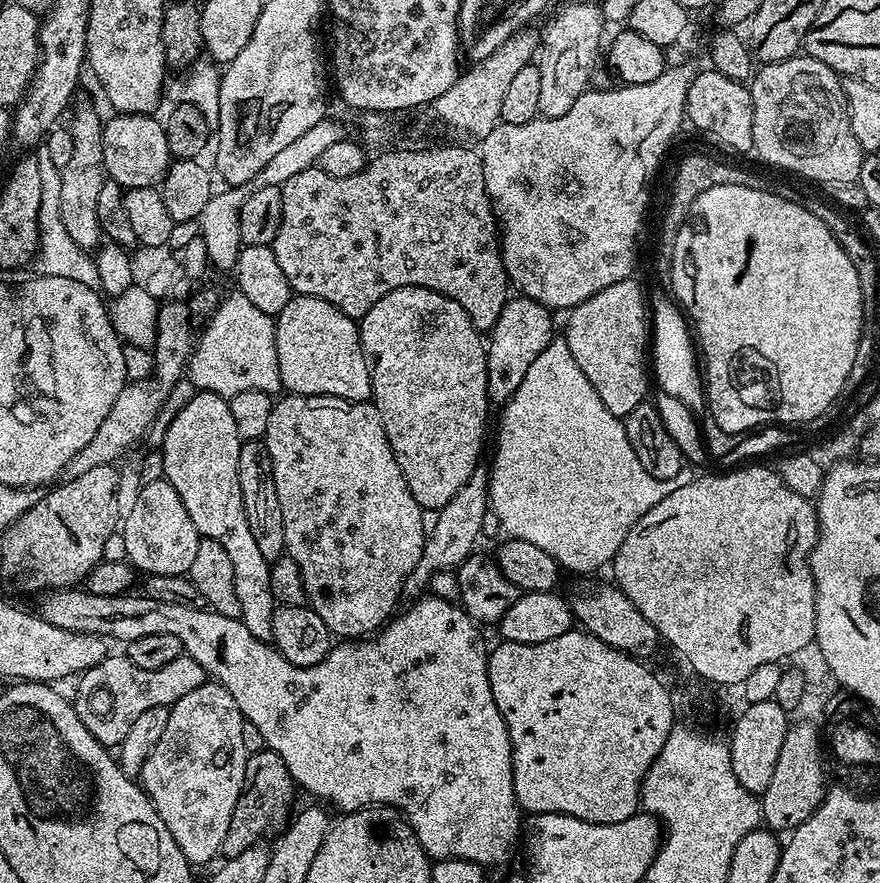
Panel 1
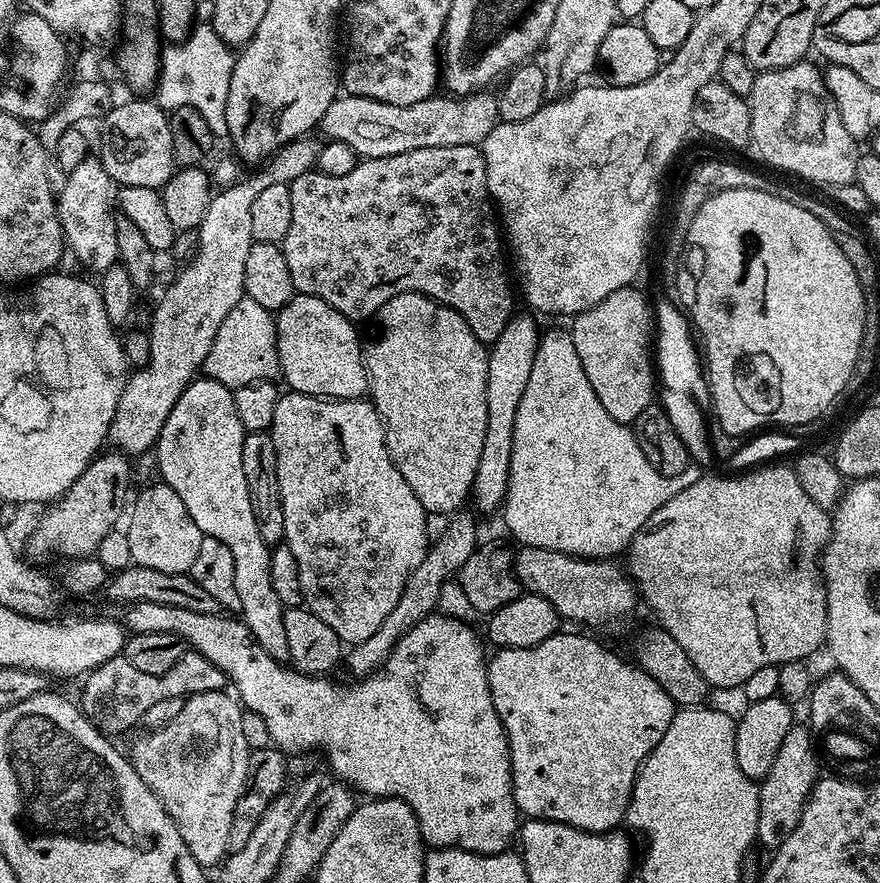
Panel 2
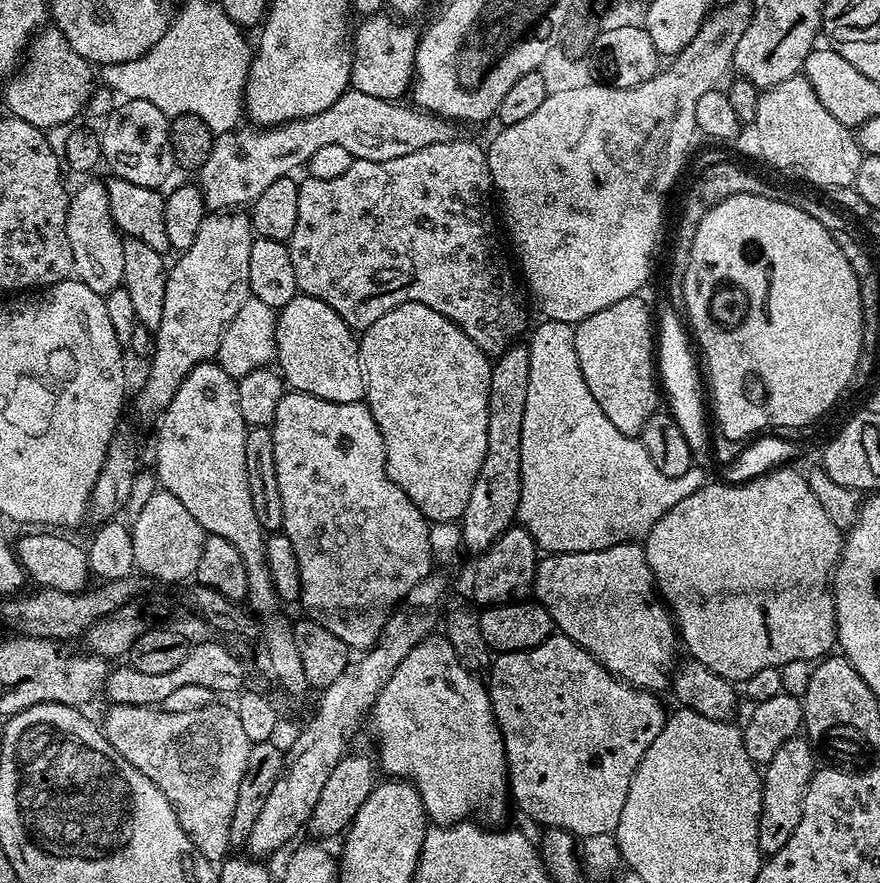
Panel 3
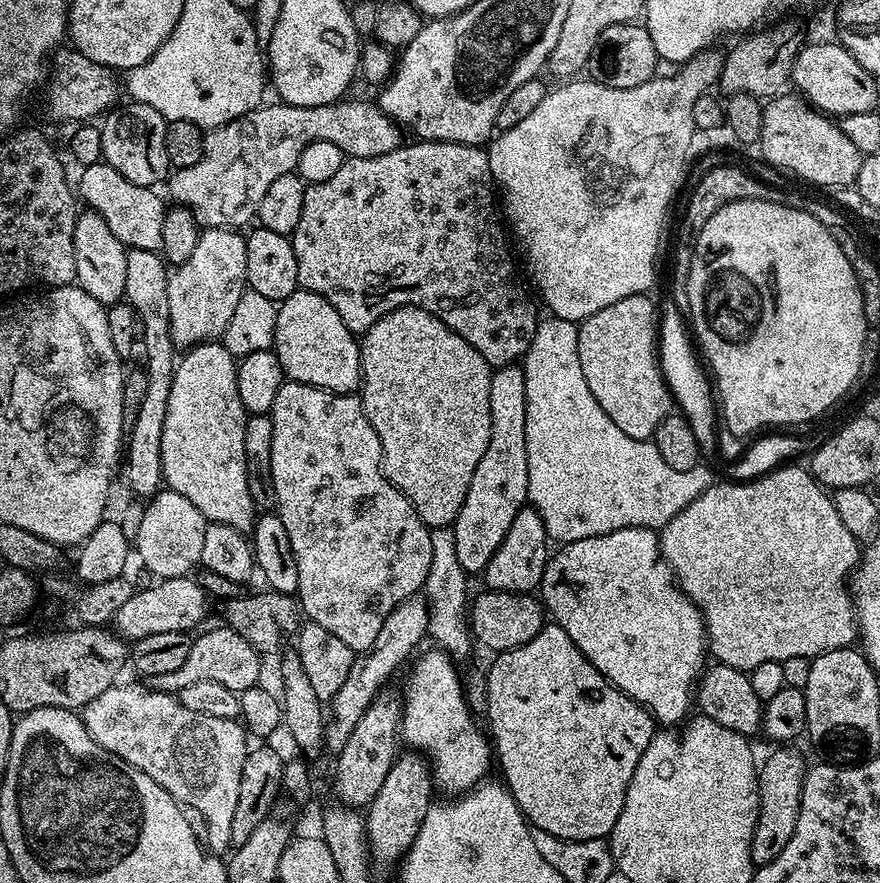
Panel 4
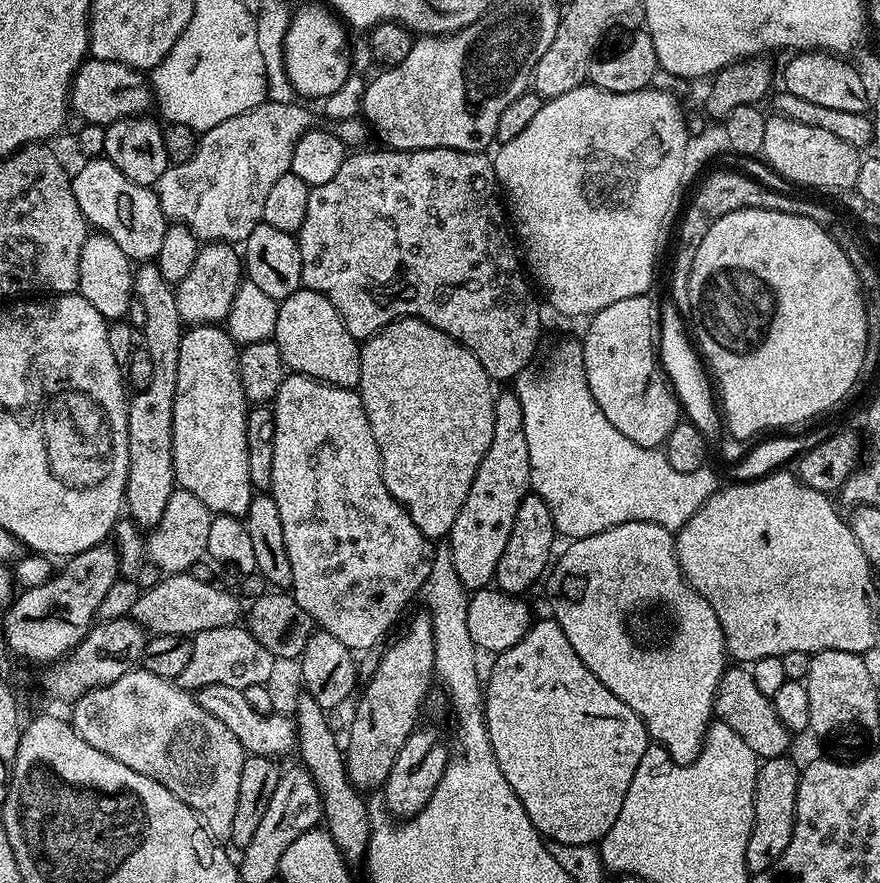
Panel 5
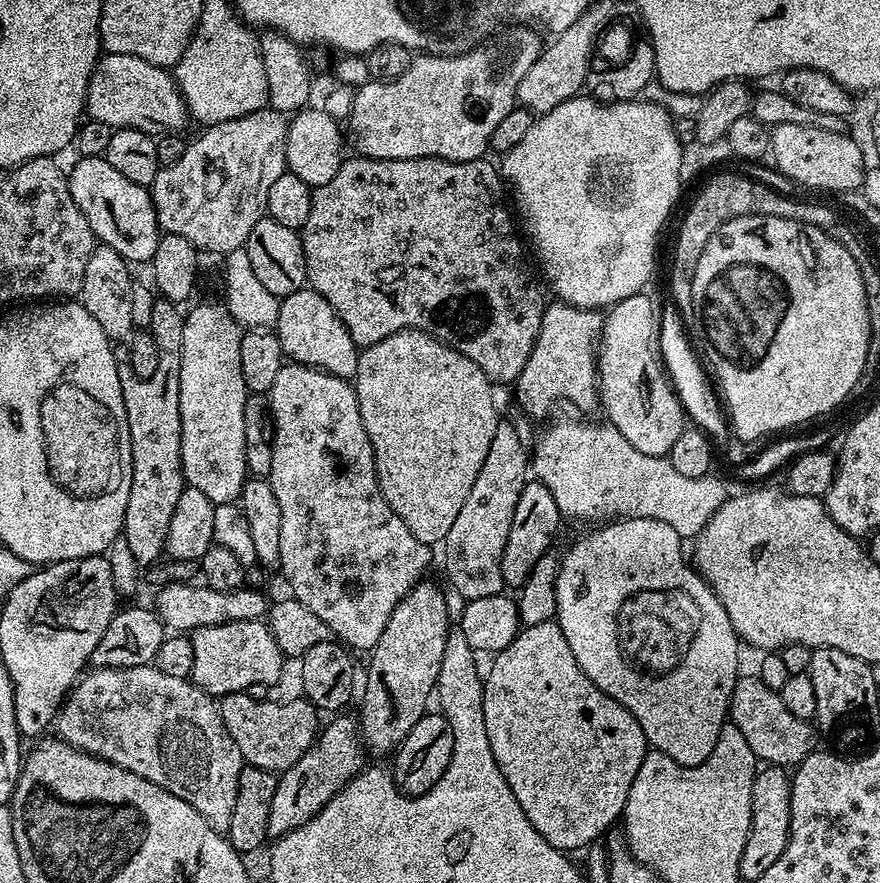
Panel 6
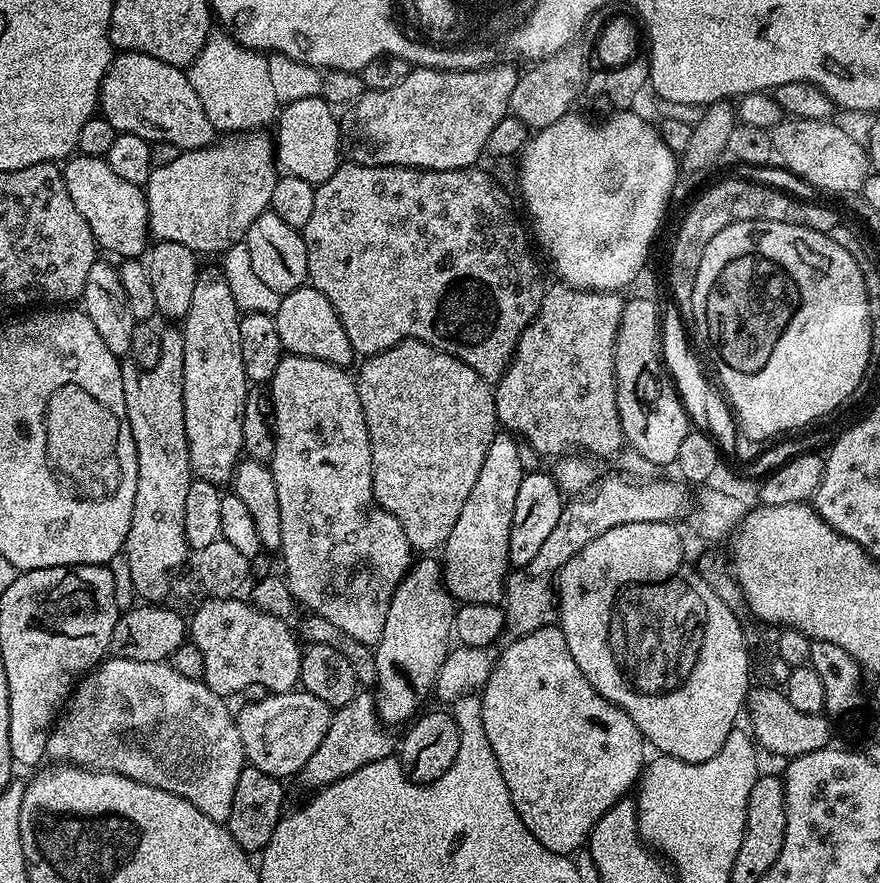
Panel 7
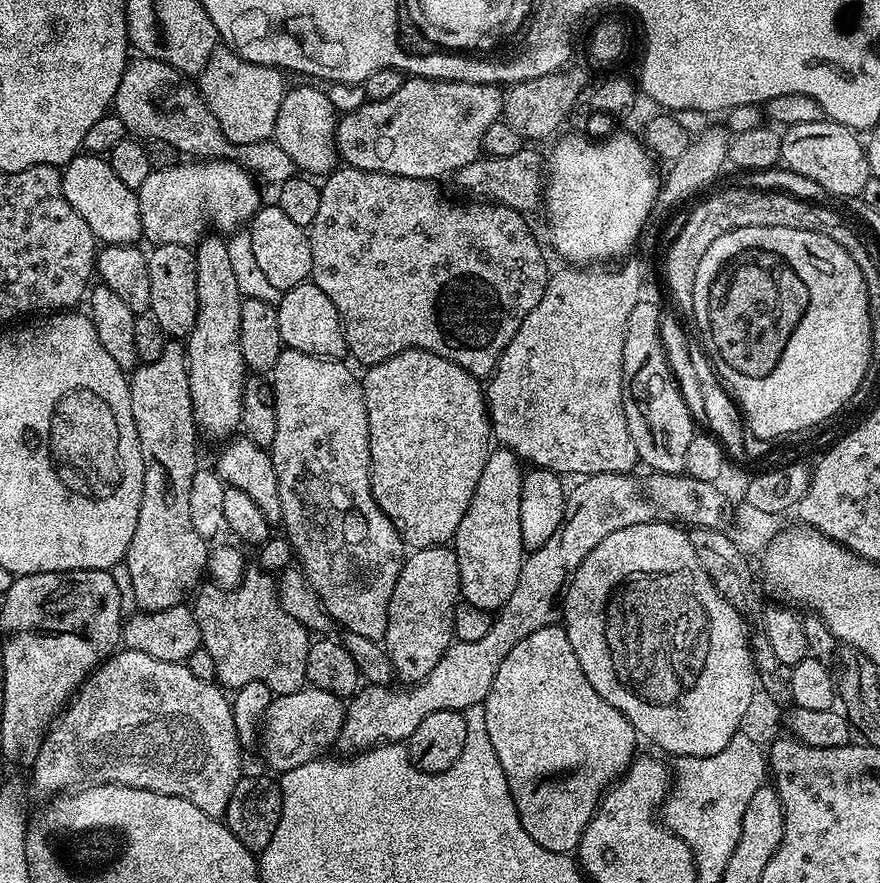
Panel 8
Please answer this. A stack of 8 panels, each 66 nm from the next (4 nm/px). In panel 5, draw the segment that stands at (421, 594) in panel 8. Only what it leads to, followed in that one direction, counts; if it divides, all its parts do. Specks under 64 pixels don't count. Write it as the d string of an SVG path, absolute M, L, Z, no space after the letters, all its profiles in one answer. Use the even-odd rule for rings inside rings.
M420 610L409 618L404 633L381 654L364 693L363 688L359 693L360 701L348 728L348 744L346 740L346 767L353 788L383 789L394 758L398 758L402 746L406 746L406 738L418 727L416 719L428 687L434 684L435 670L434 626L427 611Z

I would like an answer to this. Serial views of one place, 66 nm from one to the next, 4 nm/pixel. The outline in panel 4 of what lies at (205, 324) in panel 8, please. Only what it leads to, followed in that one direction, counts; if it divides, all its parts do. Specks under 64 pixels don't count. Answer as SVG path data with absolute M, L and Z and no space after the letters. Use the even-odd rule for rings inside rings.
M220 342L195 344L179 357L176 371L172 373L166 422L162 426L162 474L163 483L171 491L182 494L182 498L194 502L205 520L234 526L234 530L248 534L256 524L258 509L254 498L250 498L250 486L246 482L246 413L242 398L238 398L236 365L237 361Z

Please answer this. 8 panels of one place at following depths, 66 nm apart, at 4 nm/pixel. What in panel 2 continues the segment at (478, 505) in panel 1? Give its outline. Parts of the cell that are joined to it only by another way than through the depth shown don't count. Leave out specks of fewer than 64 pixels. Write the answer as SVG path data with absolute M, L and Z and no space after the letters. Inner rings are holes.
M461 510L449 519L442 538L429 543L426 558L422 558L422 566L418 566L418 570L414 570L414 574L410 574L406 586L402 590L402 598L398 598L394 610L390 610L386 622L382 622L382 626L378 626L378 630L371 638L366 638L366 642L355 645L349 651L352 652L349 656L347 653L346 664L348 660L348 668L353 672L353 677L363 678L369 672L375 672L392 653L392 648L400 641L402 634L406 634L414 625L422 622L422 618L431 616L437 611L436 603L439 602L440 595L444 592L444 583L451 576L453 579L459 574L462 566L466 566L466 558L470 558L470 554L474 554L474 550L478 546L475 520L477 517L471 511L469 512Z

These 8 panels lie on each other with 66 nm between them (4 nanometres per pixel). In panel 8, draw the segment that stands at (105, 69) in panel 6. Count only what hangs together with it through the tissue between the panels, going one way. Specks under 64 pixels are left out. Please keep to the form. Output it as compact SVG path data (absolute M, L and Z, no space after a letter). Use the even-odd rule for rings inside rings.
M146 55L129 59L128 68L118 82L118 90L114 101L114 114L118 118L122 118L122 122L127 126L129 133L141 141L165 140L170 142L170 146L176 148L177 153L184 155L185 152L188 155L185 157L188 158L238 161L237 145L229 144L222 134L222 130L218 126L218 118L214 118L210 106L206 106L199 87L183 72L174 70L174 66L170 66L161 60L155 60Z

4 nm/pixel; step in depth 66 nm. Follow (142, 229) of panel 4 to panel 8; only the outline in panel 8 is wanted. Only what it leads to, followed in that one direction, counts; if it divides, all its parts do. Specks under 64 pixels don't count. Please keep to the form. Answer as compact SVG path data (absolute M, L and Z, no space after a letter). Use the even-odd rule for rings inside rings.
M78 154L63 165L60 181L66 202L70 202L70 206L82 214L82 222L90 226L101 245L136 244L141 239L142 218L136 197L137 189L119 180L118 174L114 174L103 155Z

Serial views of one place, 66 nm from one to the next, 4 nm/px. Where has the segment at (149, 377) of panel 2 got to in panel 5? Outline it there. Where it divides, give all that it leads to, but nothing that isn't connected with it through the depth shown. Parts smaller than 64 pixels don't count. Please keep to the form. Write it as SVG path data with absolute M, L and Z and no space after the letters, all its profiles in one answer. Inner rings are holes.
M215 242L203 245L189 274L175 287L179 316L192 326L225 321L241 279L242 260L235 247Z

